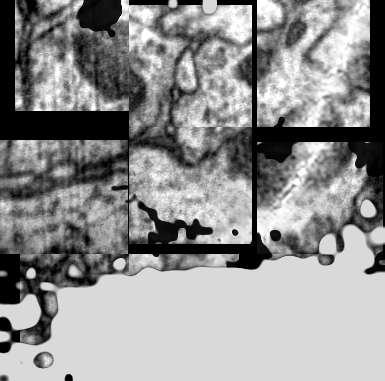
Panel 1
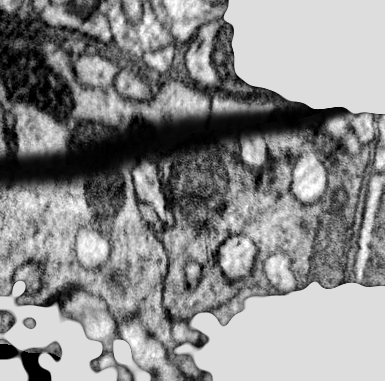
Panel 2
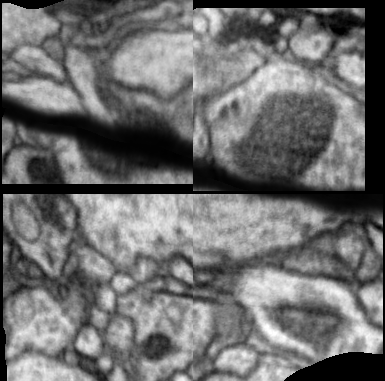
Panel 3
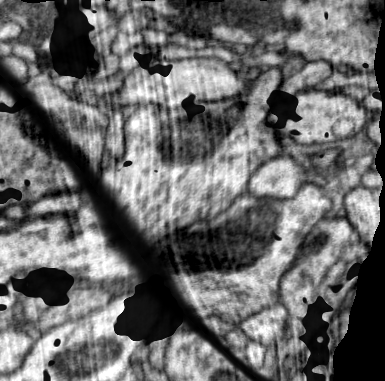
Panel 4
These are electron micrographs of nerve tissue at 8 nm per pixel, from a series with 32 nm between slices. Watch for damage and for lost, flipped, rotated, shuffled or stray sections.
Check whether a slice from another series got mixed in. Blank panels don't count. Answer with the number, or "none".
2

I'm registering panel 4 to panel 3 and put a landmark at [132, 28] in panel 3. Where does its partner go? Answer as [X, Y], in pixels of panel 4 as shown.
[212, 54]

